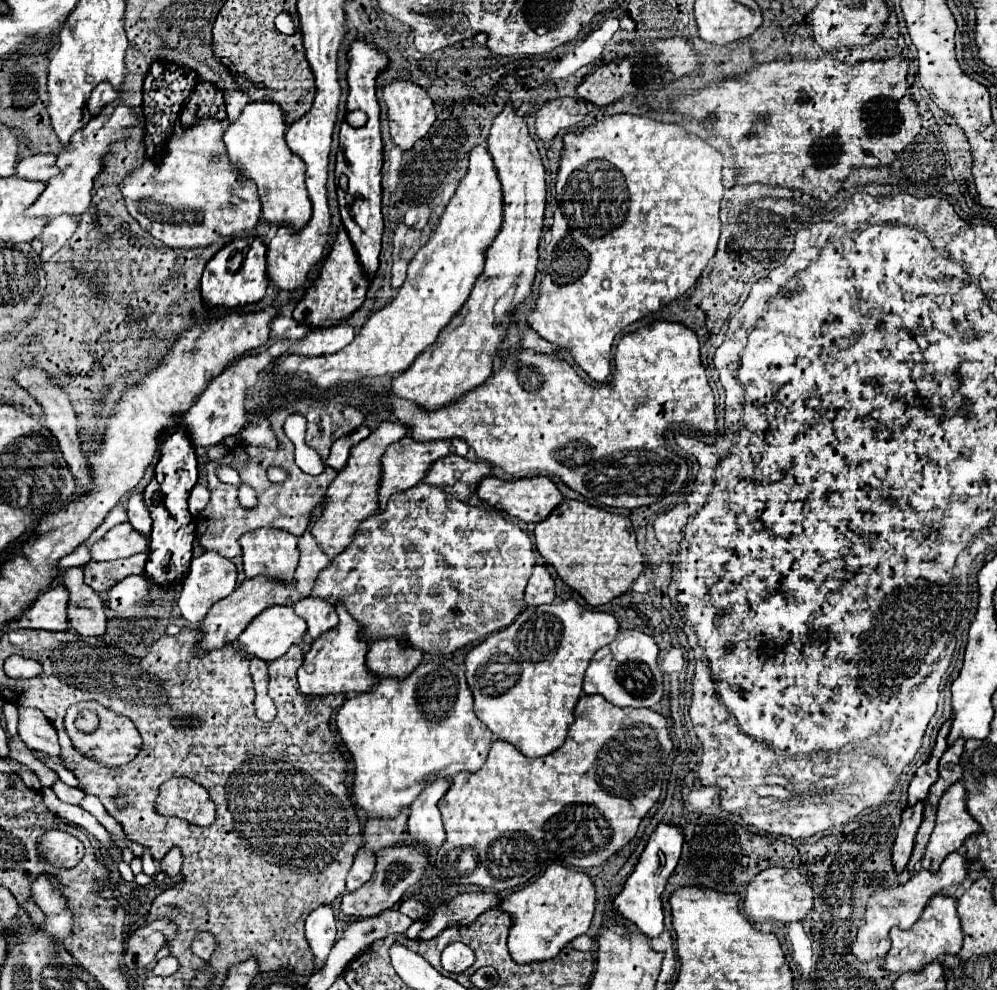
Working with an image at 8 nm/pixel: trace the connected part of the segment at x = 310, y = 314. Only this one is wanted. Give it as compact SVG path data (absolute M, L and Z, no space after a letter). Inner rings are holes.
M339 229L339 235L333 243L333 249L329 257L323 263L323 269L319 273L319 279L315 285L307 291L305 299L295 309L295 319L299 323L307 323L309 329L325 329L329 325L339 325L345 319L349 319L365 301L365 293L369 287L369 279L365 277L361 265L357 263L357 253L343 229Z

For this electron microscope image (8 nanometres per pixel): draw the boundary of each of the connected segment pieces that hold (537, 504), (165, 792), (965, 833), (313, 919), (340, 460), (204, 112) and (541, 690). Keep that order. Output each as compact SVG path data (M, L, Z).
M483 477L477 485L477 497L491 507L499 507L511 517L517 517L525 523L537 523L543 521L563 499L555 483L547 477L531 477L531 479L515 479L515 481L503 481L497 477Z
M171 779L159 791L157 811L177 815L193 825L211 825L215 821L215 803L191 779Z
M957 781L943 793L937 805L937 823L921 861L923 869L937 873L941 861L949 853L957 851L969 835L979 833L981 825L967 811L967 789L963 781Z
M319 905L305 921L305 937L315 955L315 971L325 965L325 959L337 941L337 919L331 905Z
M361 425L361 427L357 427L355 431L351 431L349 435L343 435L341 439L337 439L337 441L333 443L331 455L329 455L329 459L327 459L325 463L327 463L329 467L333 467L335 471L341 471L341 469L345 467L345 463L347 463L349 449L351 449L353 445L357 445L359 441L363 441L369 433L371 433L371 431L369 431L365 425Z
M197 83L193 93L189 95L183 111L181 111L181 125L187 129L199 119L219 119L227 117L223 93L211 83Z
M575 599L559 605L527 607L509 627L491 633L485 641L471 649L465 657L467 683L475 699L475 715L489 727L493 735L515 745L527 757L543 757L559 749L573 723L573 709L583 693L581 683L585 669L597 649L611 643L617 635L619 623L605 611L591 611Z

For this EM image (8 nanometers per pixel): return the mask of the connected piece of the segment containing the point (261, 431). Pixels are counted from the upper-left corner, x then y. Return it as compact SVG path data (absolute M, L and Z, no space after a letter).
M267 419L259 421L259 423L249 423L241 429L241 433L237 435L239 443L247 443L247 445L257 445L257 447L267 447L267 449L277 449L278 441L275 439L275 433L271 429L271 423Z

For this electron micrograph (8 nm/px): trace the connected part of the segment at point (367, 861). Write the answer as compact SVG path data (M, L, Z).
M361 847L357 851L353 867L351 867L349 875L347 875L347 891L355 891L355 889L363 887L371 879L373 869L375 869L375 855Z

